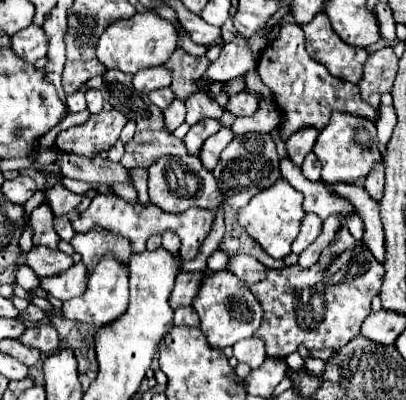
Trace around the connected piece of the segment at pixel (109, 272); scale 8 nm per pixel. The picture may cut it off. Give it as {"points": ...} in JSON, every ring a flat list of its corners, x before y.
{"points":[[105,254,99,260,99,266,95,266,93,274,89,276,87,292,81,298,67,300,61,312,63,312,63,318,69,318,69,320,87,322,91,326,105,326,127,310,127,300,129,300,129,268,127,264,119,262,119,258,115,258,113,254]]}

